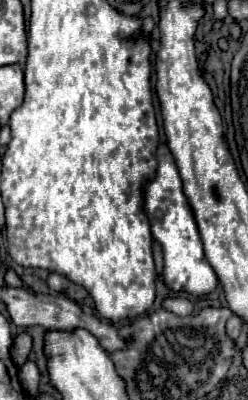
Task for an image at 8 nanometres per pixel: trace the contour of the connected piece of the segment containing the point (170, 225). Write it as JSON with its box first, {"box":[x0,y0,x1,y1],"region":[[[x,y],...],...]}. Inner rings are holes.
{"box":[144,146,216,296],"region":[[[168,146],[158,148],[158,174],[152,182],[144,188],[144,210],[152,224],[152,236],[160,242],[164,252],[164,282],[174,292],[190,292],[194,296],[204,296],[216,288],[216,272],[208,264],[202,240],[196,228],[196,220],[192,214],[192,208],[182,192],[182,180],[178,174],[178,168],[174,164],[174,158],[168,150]]]}

